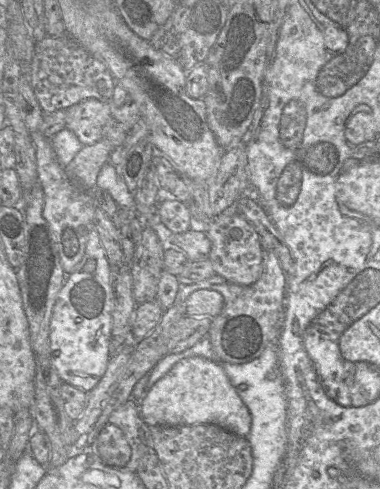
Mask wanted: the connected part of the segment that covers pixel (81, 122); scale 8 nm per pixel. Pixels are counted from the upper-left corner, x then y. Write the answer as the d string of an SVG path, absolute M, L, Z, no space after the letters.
M94 98L66 110L66 128L74 132L83 145L100 141L103 138L103 127L112 118L110 103Z

